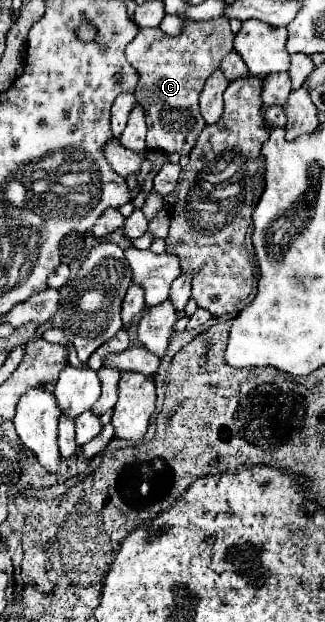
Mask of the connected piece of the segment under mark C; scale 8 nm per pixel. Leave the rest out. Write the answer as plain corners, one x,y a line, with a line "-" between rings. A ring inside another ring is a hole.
228,17
214,21
188,21
178,37
168,37
160,29
140,29
138,37
126,47
126,59
140,75
134,97
146,115
148,151
160,149
178,155
188,155
192,151
206,125
198,107
200,91
206,79
220,67
220,61
234,49
232,43
234,33

